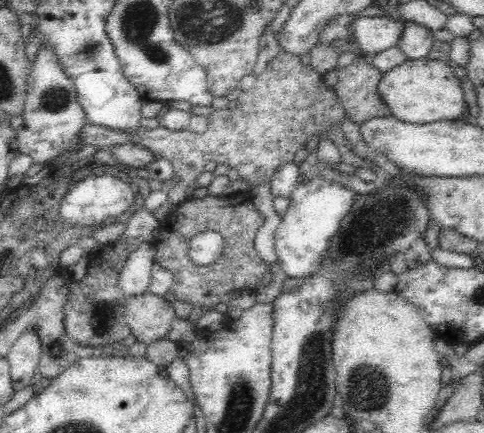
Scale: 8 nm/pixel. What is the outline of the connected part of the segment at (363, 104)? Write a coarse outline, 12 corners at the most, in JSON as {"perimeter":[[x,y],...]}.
{"perimeter":[[364,56],[338,70],[333,89],[350,121],[391,115],[382,74]]}

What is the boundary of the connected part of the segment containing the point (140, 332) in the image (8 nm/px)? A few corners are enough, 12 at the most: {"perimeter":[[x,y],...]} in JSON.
{"perimeter":[[152,292],[126,299],[124,319],[137,341],[166,338],[173,303]]}

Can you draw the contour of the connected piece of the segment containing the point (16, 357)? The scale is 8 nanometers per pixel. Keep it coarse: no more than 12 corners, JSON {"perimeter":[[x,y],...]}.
{"perimeter":[[36,329],[22,333],[5,357],[11,392],[32,384],[41,357]]}

